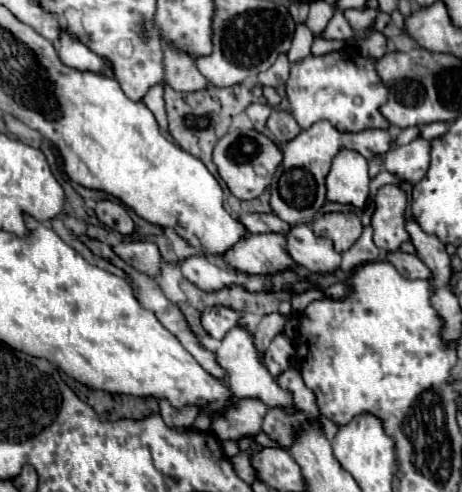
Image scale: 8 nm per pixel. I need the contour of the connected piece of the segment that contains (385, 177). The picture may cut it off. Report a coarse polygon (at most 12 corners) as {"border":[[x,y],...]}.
{"border":[[383,171],[369,185],[369,201],[387,183],[401,183],[397,175]]}

